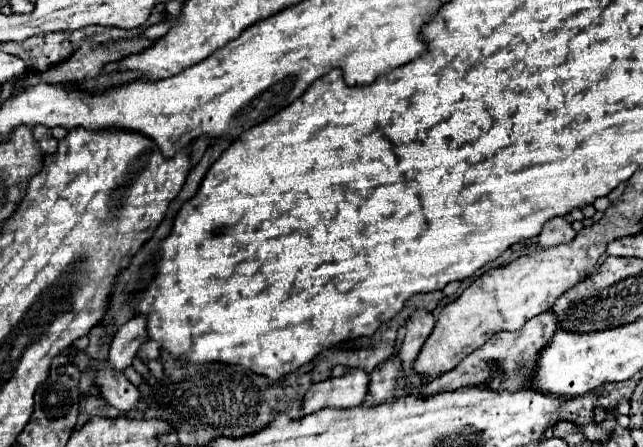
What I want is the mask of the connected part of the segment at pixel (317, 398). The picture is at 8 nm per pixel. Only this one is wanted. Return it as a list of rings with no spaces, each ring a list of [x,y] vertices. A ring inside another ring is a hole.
[[[348,370],[342,378],[328,378],[314,384],[306,396],[302,410],[312,414],[322,408],[354,408],[364,402],[368,392],[368,374],[364,370]]]

